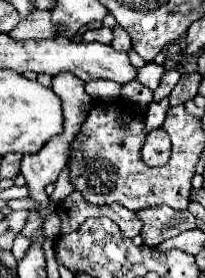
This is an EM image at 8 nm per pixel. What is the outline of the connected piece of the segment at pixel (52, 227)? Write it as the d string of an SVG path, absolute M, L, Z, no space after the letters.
M56 213L50 215L44 225L44 235L47 239L54 239L60 234L61 221Z

